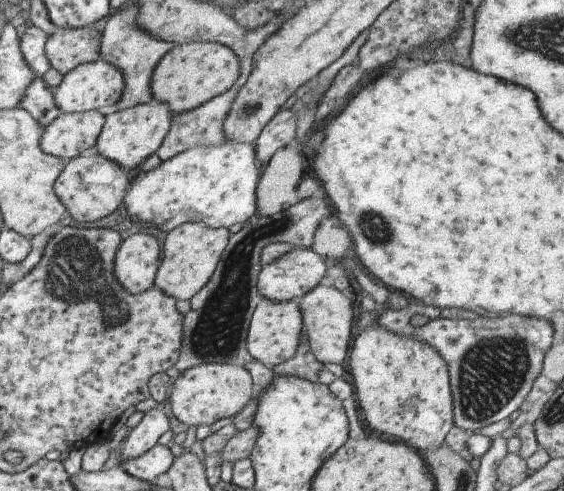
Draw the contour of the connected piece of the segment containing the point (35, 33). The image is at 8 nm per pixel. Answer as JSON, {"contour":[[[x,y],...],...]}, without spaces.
{"contour":[[[37,26],[26,29],[24,35],[20,38],[19,47],[21,55],[25,57],[27,65],[35,71],[36,77],[42,77],[44,73],[51,68],[51,63],[45,55],[45,43],[48,36]]]}

